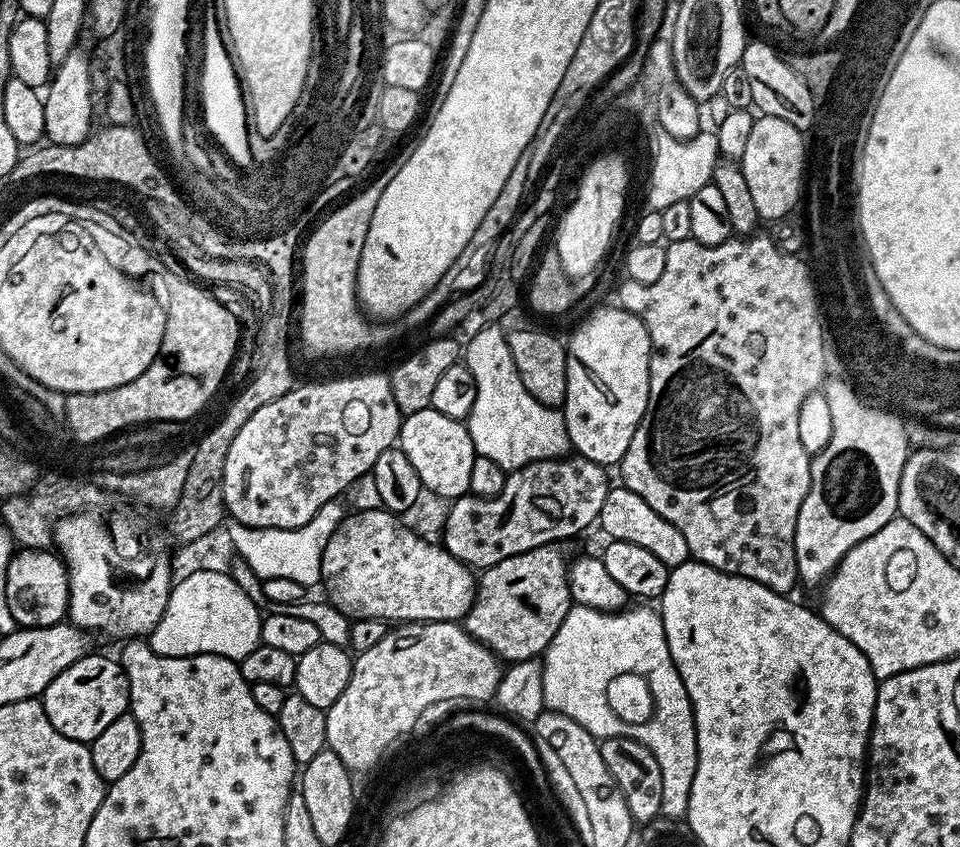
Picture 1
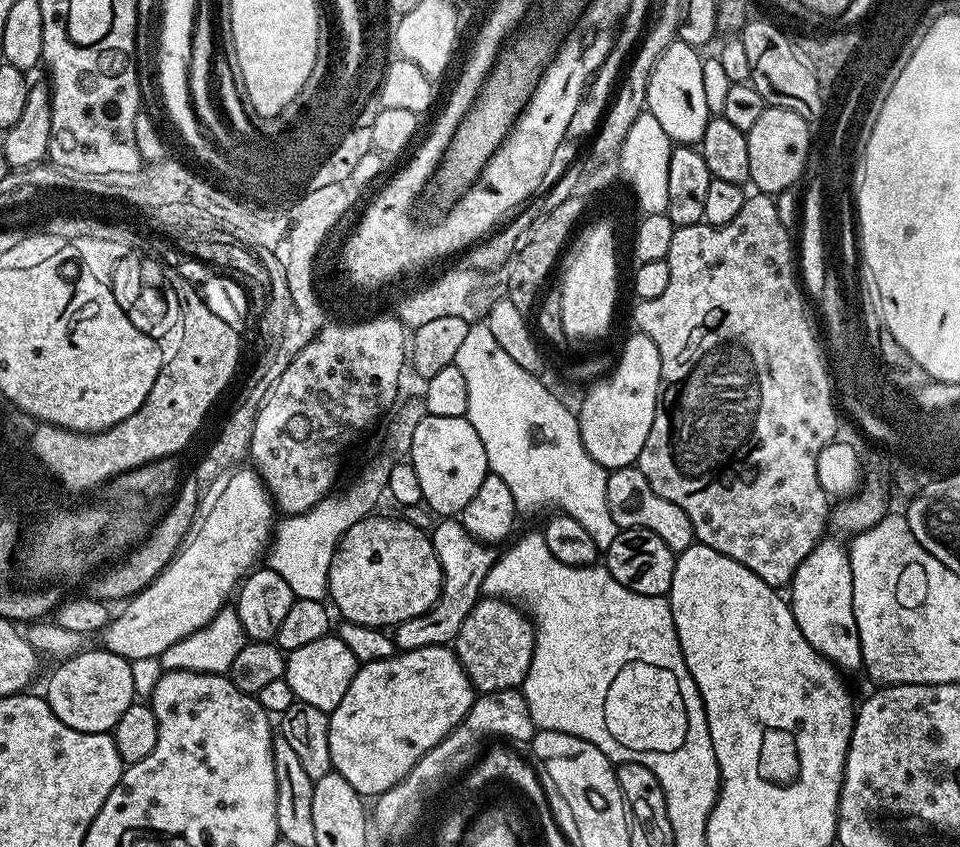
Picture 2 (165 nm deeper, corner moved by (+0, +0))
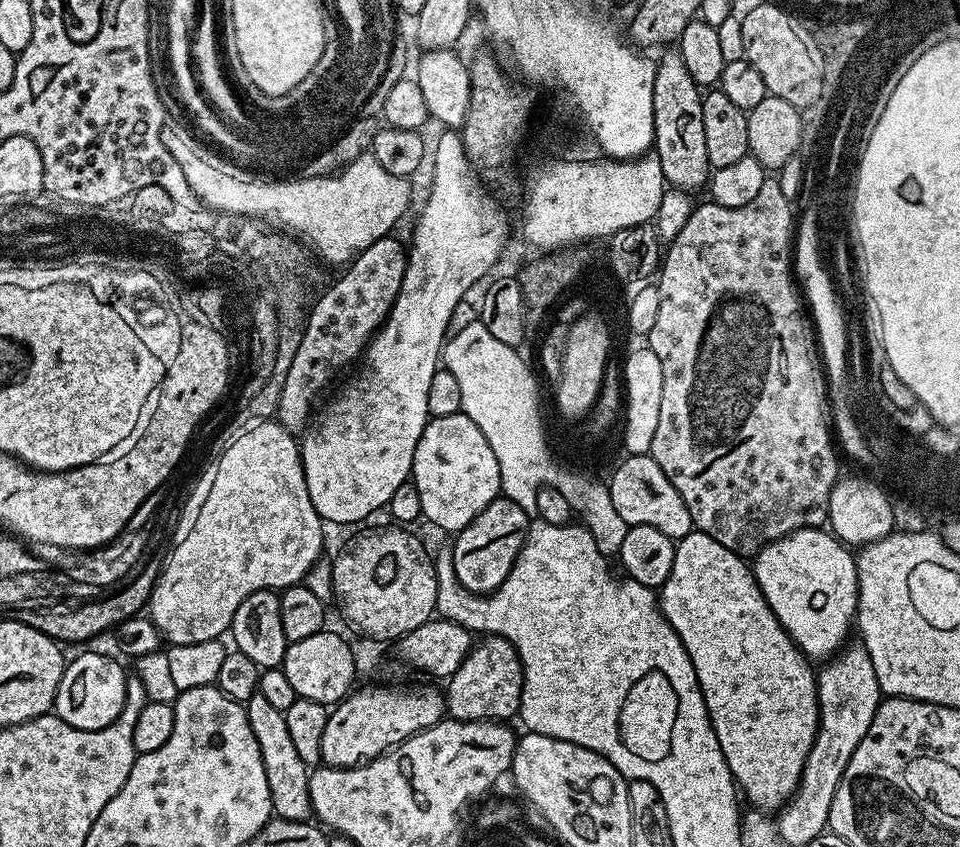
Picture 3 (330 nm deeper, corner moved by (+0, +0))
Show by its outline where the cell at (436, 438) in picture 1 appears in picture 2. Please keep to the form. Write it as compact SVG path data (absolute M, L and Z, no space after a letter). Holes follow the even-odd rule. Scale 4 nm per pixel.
M424 416L422 422L414 426L410 463L418 473L418 483L422 485L423 503L429 504L440 518L455 517L461 512L466 502L474 498L478 486L482 486L482 478L490 474L482 438L478 438L478 430L474 430L467 416Z

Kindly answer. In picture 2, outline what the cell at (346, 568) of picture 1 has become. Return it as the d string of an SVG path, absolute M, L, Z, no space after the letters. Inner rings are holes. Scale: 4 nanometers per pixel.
M380 515L354 522L346 530L330 562L328 596L345 621L388 630L431 611L444 578L427 531L408 520Z

